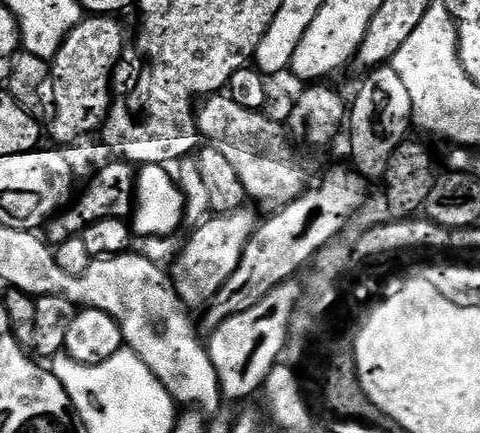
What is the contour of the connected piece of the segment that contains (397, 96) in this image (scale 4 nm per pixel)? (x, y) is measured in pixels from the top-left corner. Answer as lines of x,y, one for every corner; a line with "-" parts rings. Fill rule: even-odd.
387,63
367,72
366,85
358,89
354,105
348,109
348,133
350,129
350,157
353,168
366,178
367,182
381,182
388,171
388,159
411,136
414,108
408,90
396,75
393,64

